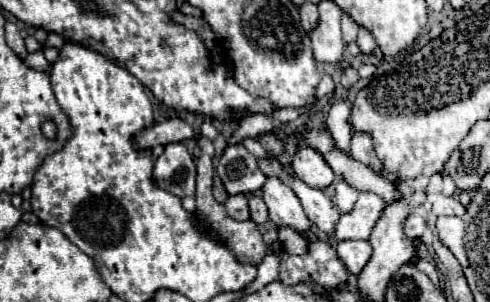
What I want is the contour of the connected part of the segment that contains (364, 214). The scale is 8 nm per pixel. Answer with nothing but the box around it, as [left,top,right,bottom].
[335,192,385,240]

